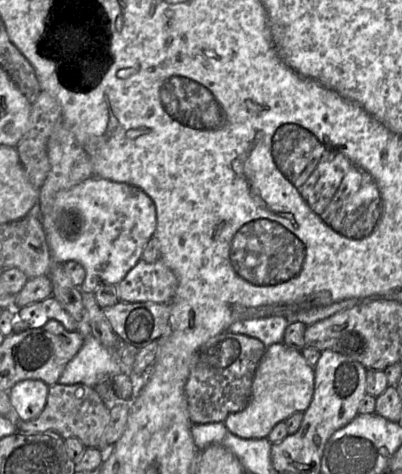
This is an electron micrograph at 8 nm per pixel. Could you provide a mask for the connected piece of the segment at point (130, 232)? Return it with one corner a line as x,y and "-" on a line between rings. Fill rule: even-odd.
92,177
59,191
48,214
42,216
42,226
52,259
80,263
85,269
85,278
79,288
82,292
94,293
101,285
117,285
141,259
156,230
156,208
150,196
134,185

